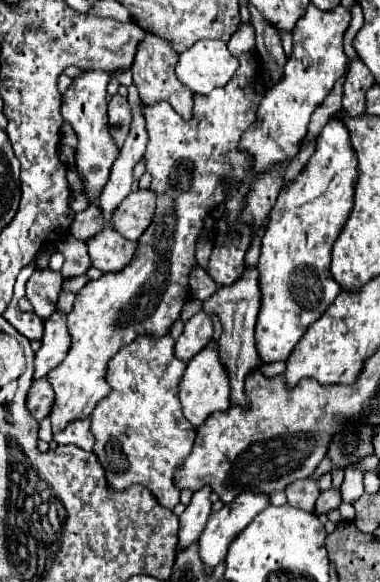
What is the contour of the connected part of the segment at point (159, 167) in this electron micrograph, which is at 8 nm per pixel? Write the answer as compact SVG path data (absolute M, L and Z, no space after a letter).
M242 22L234 36L227 43L228 50L240 62L234 78L230 80L228 86L222 86L218 92L210 94L194 94L194 116L192 120L180 118L176 110L168 104L162 102L162 110L148 110L144 108L146 116L146 130L150 136L150 142L146 146L146 172L152 176L150 190L156 192L156 212L152 218L152 224L146 228L146 232L138 240L138 250L132 258L132 262L122 268L120 272L104 274L98 280L90 280L78 294L72 312L68 314L68 324L70 324L70 336L72 336L72 346L68 356L62 360L60 366L56 366L50 374L48 380L54 386L56 392L56 402L52 406L50 418L52 418L52 432L60 432L66 428L70 420L78 418L88 418L96 404L110 394L110 384L106 382L106 372L108 372L108 362L110 358L126 344L134 342L140 332L150 334L150 336L166 336L172 328L172 324L180 318L182 306L190 298L190 272L196 268L196 244L204 228L204 218L210 214L212 206L216 208L226 200L226 190L230 188L228 176L232 174L236 180L242 180L250 176L254 158L248 152L242 152L240 138L242 134L254 126L256 122L256 110L260 100L264 98L266 86L264 86L264 76L262 74L262 60L256 50L256 34L252 24Z

